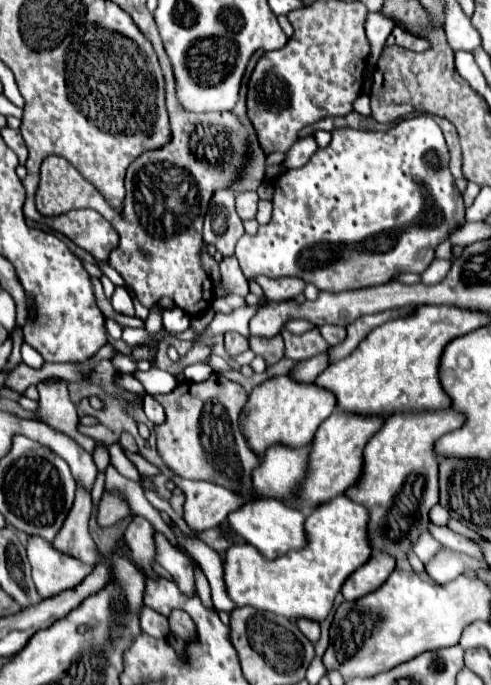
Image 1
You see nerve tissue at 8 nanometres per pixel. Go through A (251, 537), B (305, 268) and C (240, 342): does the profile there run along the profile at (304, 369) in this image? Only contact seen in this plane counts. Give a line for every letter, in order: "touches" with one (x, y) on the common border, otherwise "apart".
A: apart
B: apart
C: apart

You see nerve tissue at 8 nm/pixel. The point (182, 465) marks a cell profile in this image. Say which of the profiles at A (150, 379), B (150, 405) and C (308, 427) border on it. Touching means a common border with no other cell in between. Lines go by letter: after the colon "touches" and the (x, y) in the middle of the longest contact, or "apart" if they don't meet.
A: touches (165, 393)
B: touches (163, 410)
C: touches (242, 429)

